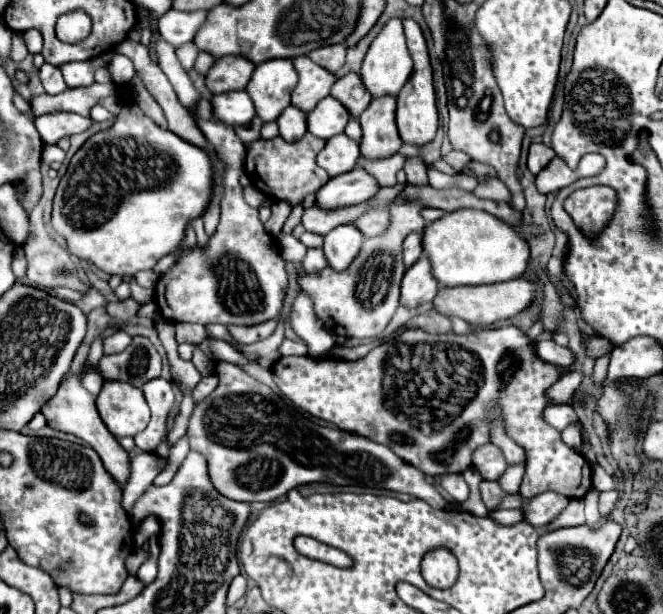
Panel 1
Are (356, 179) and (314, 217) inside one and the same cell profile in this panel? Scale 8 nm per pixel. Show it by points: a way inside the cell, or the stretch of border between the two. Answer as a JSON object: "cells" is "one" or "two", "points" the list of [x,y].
{"cells":"two","points":[[315,203],[318,203],[320,207],[323,207],[327,210],[337,210],[337,208],[340,207],[356,206],[367,202]]}

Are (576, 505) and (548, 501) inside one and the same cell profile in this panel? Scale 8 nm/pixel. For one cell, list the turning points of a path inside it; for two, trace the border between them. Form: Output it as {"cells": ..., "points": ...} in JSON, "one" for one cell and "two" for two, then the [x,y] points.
{"cells":"two","points":[[543,530],[543,528],[547,526],[547,524],[551,523],[551,520],[554,520],[569,505],[570,499]]}

